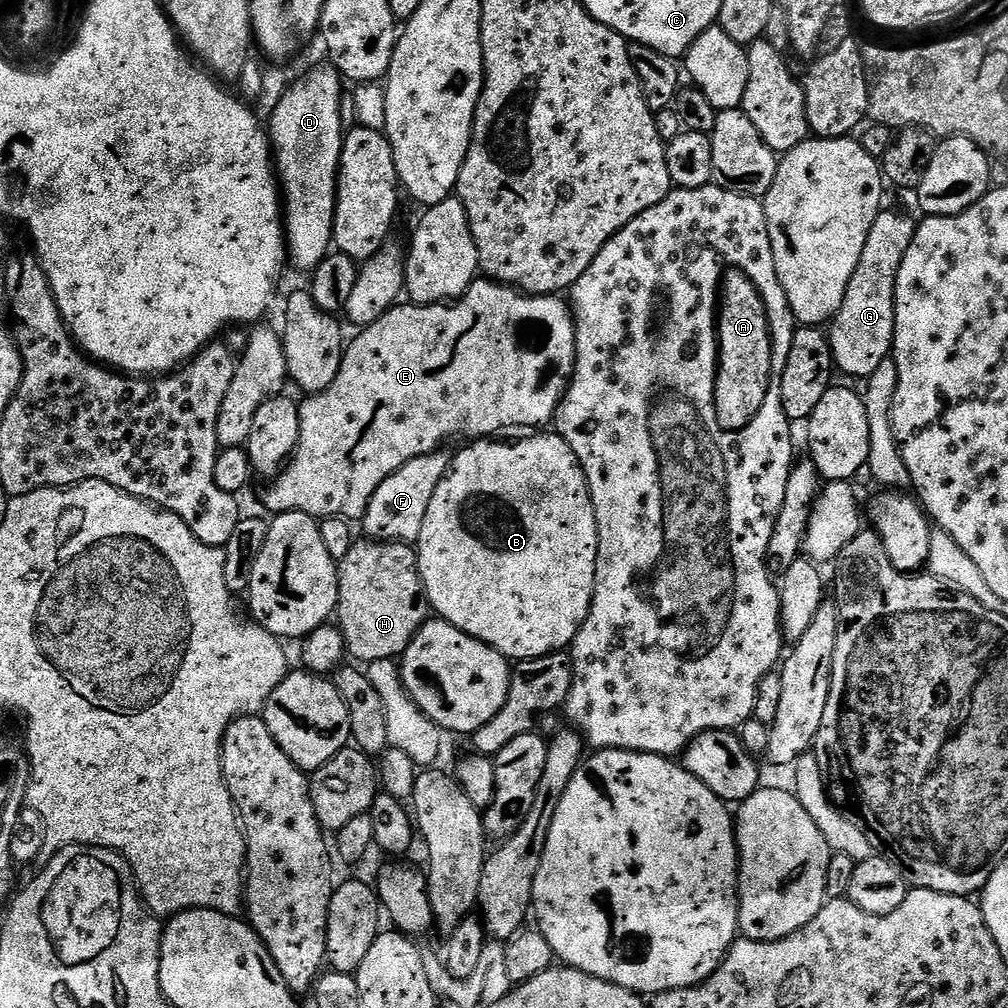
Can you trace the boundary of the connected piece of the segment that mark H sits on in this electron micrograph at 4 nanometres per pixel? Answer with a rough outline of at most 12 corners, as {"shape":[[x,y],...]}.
{"shape":[[408,542],[353,543],[334,613],[349,657],[404,655],[430,619]]}

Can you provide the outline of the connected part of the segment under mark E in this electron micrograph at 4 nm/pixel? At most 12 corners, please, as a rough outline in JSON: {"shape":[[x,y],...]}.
{"shape":[[559,295],[400,302],[300,404],[269,513],[363,521],[447,440],[553,423]]}

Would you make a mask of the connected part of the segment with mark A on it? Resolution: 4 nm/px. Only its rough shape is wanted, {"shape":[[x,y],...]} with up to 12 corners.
{"shape":[[721,277],[715,421],[740,432],[772,383],[765,297]]}

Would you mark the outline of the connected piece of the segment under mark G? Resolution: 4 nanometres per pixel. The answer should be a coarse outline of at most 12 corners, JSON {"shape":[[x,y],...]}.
{"shape":[[882,210],[831,321],[832,359],[875,376],[889,359],[896,279],[916,224]]}

